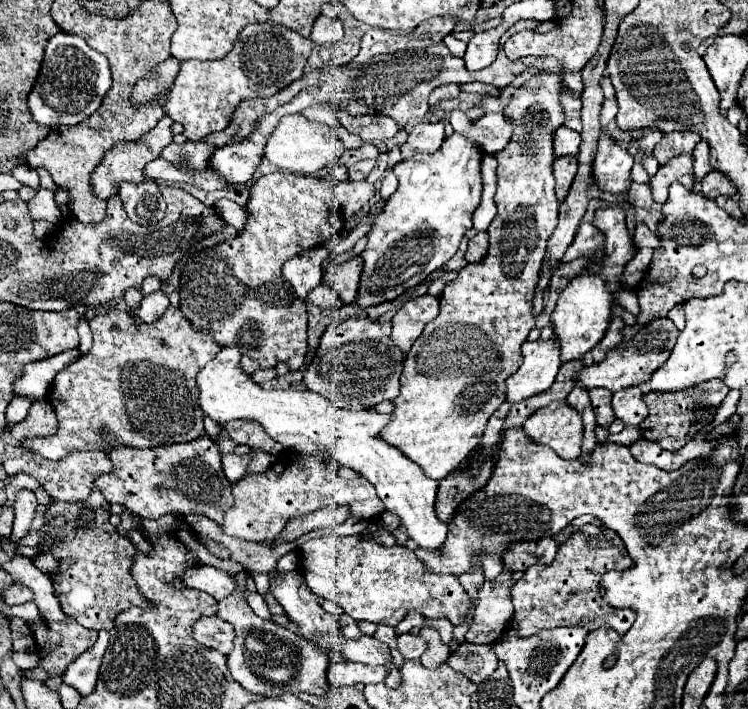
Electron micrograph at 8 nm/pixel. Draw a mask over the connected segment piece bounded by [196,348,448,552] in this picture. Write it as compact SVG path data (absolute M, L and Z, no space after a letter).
M222 348L218 352L218 356L214 360L210 360L202 368L202 372L198 372L196 384L198 384L198 390L200 390L200 408L202 408L204 416L210 416L212 420L216 420L220 424L226 424L226 422L232 422L232 420L256 420L256 422L262 424L264 432L270 438L274 438L276 442L280 442L286 450L294 450L294 452L302 452L302 454L316 454L316 456L322 454L322 456L328 456L332 460L338 460L342 466L352 468L354 472L362 474L368 482L372 482L372 486L376 488L378 496L382 498L386 510L400 518L400 522L406 530L406 536L410 540L414 540L420 548L434 550L434 552L438 552L444 546L448 526L438 518L436 508L434 508L438 482L428 478L422 472L422 468L418 468L418 464L414 464L406 456L402 456L402 452L398 452L390 444L378 440L380 430L390 420L390 414L378 414L376 410L354 412L354 410L336 408L334 402L328 400L326 396L320 396L320 394L308 392L308 390L306 392L264 390L258 384L254 384L248 374L244 374L240 370L240 350L238 348Z

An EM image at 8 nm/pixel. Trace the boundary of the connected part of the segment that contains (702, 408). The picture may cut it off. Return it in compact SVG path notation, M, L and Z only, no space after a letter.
M708 380L694 388L682 390L682 392L648 392L644 394L644 402L650 410L648 418L640 426L642 438L656 442L664 450L680 450L686 442L690 442L698 430L708 424L714 418L714 412L710 408L720 406L720 402L726 398L730 388L722 380Z

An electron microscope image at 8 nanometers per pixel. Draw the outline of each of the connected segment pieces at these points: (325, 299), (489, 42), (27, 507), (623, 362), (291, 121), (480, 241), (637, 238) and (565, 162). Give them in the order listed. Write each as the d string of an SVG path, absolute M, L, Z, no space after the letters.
M322 282L320 286L316 286L316 288L308 294L308 300L310 300L314 306L318 306L318 308L334 308L336 304L338 304L338 308L342 306L340 296L334 294L332 288L330 288L326 282Z
M504 20L500 26L492 28L492 30L484 30L484 32L478 32L470 38L468 42L468 48L466 48L466 54L464 54L464 62L466 62L466 68L470 70L482 70L486 66L490 66L494 60L496 60L496 54L498 54L498 42L500 42L500 36L508 30L508 22Z
M20 490L18 496L16 496L16 502L14 502L14 530L12 530L12 536L8 538L8 542L12 544L18 544L22 540L22 536L26 536L28 528L32 526L32 520L34 520L34 512L36 512L36 496L34 492L30 490Z
M654 318L654 320L650 320L628 342L622 340L620 344L610 348L602 362L584 366L578 372L576 386L582 384L582 388L588 388L588 390L594 388L594 386L600 386L600 388L608 388L610 392L618 392L618 390L624 390L624 388L646 382L650 378L650 374L668 360L674 344L676 344L678 334L680 332L678 332L678 328L674 326L674 322L670 318Z
M292 114L280 120L278 128L272 132L270 140L266 142L264 148L264 158L268 162L272 162L274 166L278 166L280 170L288 170L290 174L314 174L318 172L322 166L335 164L339 161L344 152L342 142L338 140L338 136L322 122L312 122L306 116L300 114Z
M478 232L468 240L468 250L464 254L464 258L468 262L480 262L488 252L488 234L486 232Z
M638 224L636 226L636 234L634 234L634 244L636 248L656 248L658 246L658 238L644 226L644 224Z
M560 156L554 160L554 176L556 176L556 196L558 200L564 200L570 184L574 180L574 172L578 168L578 160L574 156Z

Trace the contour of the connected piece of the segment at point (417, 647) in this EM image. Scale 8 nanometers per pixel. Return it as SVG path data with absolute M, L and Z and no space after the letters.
M402 634L398 638L398 650L404 658L420 658L422 652L426 650L426 642L420 636L412 634Z

